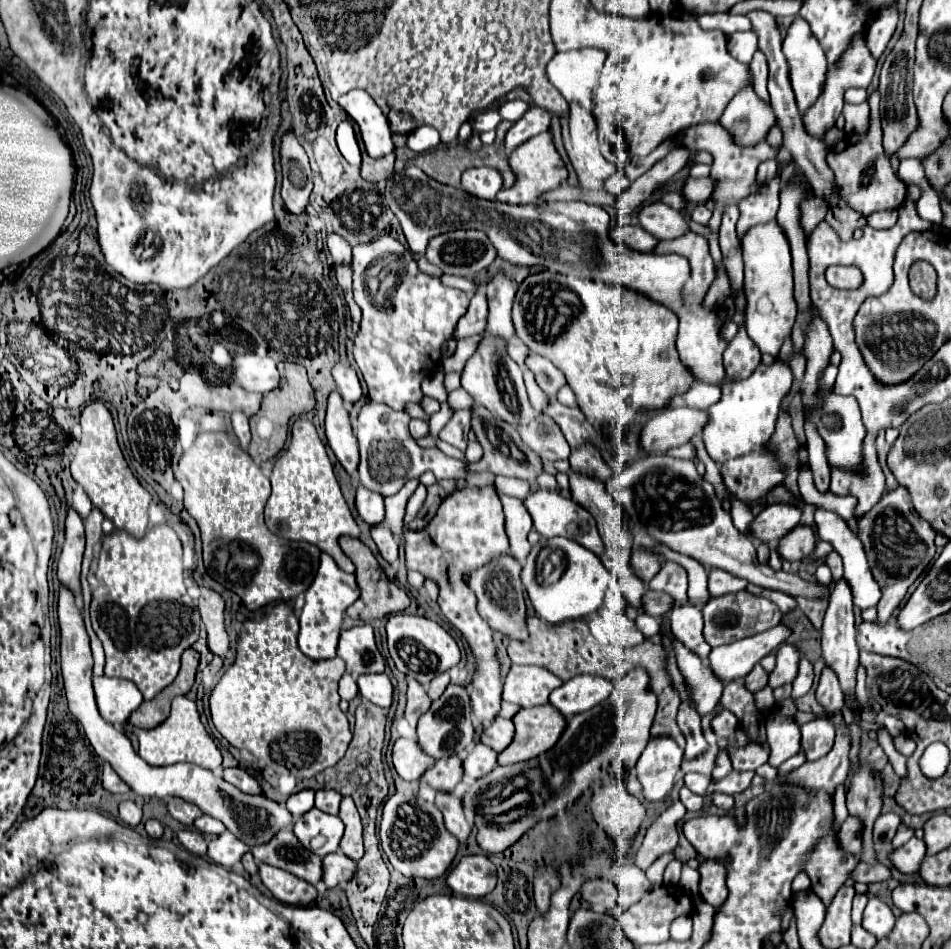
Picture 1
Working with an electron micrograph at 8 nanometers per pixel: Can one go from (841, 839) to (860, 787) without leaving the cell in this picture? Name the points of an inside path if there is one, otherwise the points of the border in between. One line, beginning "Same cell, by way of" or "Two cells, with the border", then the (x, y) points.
Two cells, with the border (849, 816), (859, 818), (861, 824), (863, 825), (863, 831), (861, 832), (861, 840), (863, 840), (863, 844), (861, 844), (861, 853), (858, 857)

